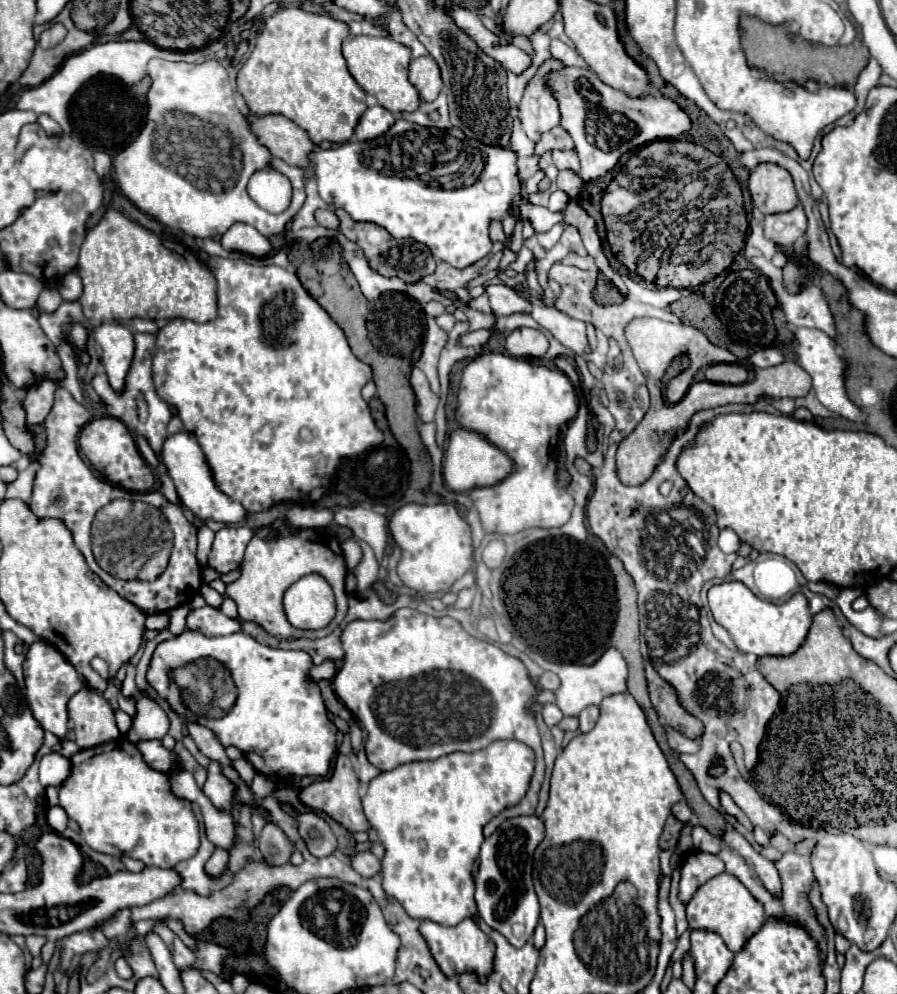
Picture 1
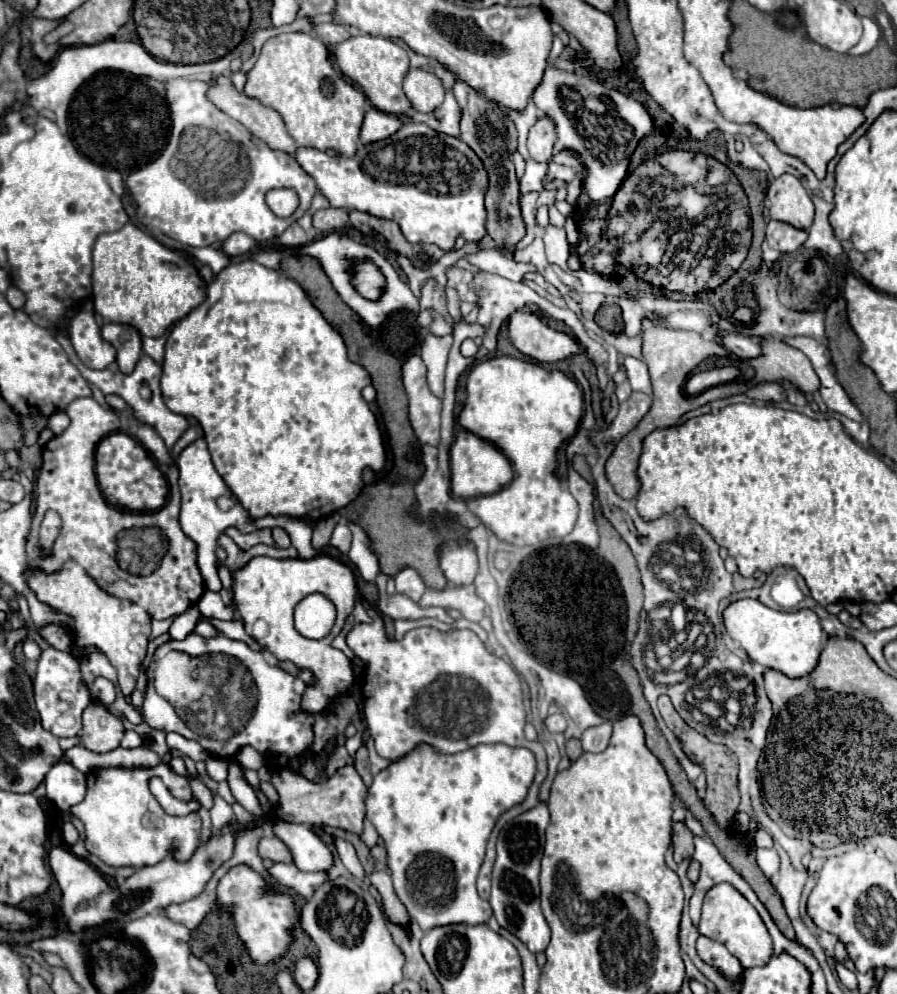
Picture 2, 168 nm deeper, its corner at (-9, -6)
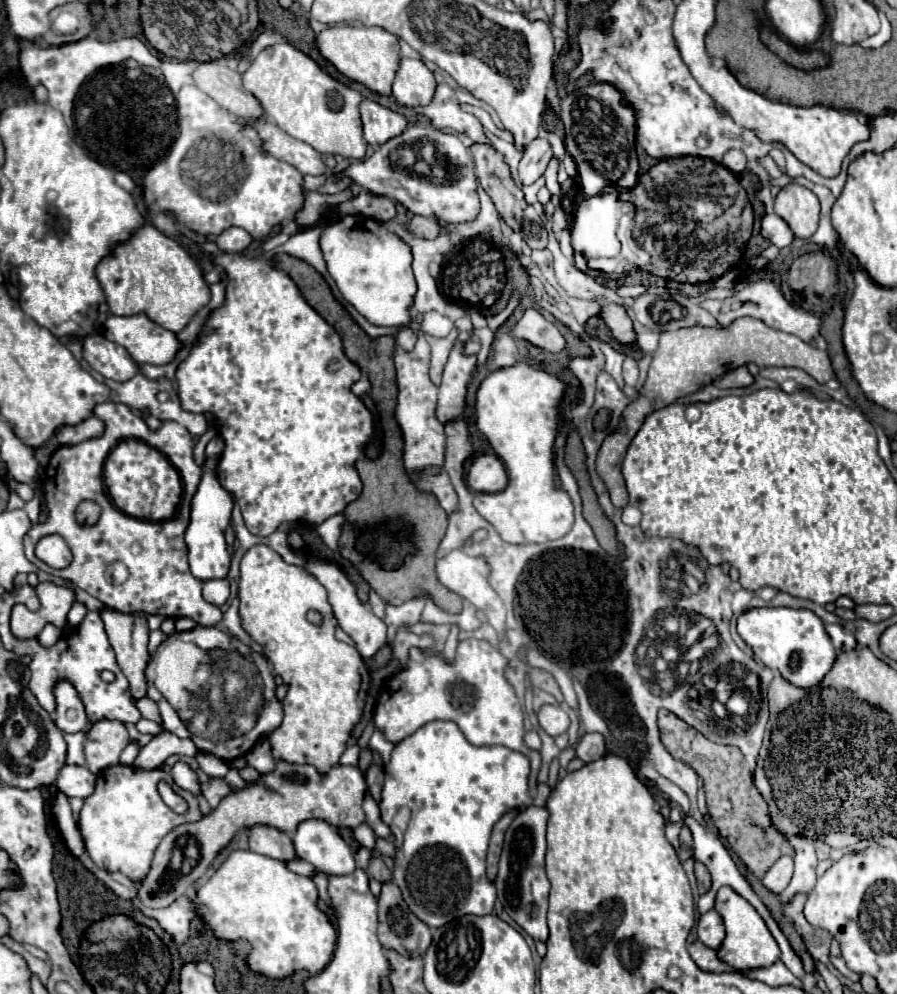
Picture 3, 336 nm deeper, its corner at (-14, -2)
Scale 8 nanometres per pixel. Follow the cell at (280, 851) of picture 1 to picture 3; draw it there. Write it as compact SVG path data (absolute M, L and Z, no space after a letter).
M256 824L252 828L248 828L248 844L252 852L258 854L266 854L272 856L276 860L294 860L296 852L292 846L292 838L272 826L264 826L264 824Z

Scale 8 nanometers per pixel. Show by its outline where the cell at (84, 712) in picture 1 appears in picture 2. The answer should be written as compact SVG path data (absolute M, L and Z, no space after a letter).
M91 702L83 710L81 744L91 752L109 752L119 748L123 738L123 722L113 716L101 702Z

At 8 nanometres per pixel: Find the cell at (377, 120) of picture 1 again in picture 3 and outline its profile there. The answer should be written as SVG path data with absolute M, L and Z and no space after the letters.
M362 100L360 104L364 138L368 144L384 144L394 136L400 136L406 128L406 118L390 108L380 106L372 100Z

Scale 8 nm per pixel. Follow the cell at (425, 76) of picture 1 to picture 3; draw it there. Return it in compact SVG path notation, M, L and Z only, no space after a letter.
M400 58L398 70L392 84L392 98L408 108L430 104L436 90L434 74L424 66L422 60Z

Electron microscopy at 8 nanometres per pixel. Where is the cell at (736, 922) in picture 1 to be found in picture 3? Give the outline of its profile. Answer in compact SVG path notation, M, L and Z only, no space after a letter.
M728 886L720 888L714 910L718 910L722 914L724 926L726 926L726 938L724 938L722 946L718 948L718 958L722 962L732 966L736 972L746 972L746 970L754 970L754 968L772 966L780 958L780 948L778 948L776 940L772 938L772 934L768 932L760 914L754 910L752 904L748 904L732 888L728 888Z

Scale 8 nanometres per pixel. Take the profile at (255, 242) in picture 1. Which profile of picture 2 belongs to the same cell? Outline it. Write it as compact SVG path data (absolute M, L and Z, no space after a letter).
M235 232L225 240L223 250L229 256L241 256L241 254L247 254L249 250L253 250L255 246L257 246L257 242L251 236L247 236L245 232Z

